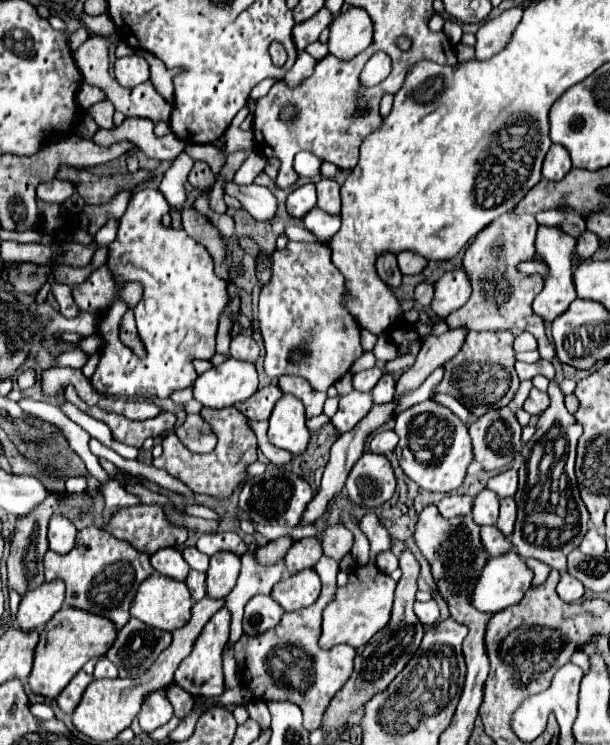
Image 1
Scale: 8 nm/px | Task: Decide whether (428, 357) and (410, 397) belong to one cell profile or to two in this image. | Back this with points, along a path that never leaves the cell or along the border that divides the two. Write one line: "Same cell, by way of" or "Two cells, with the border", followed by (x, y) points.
Two cells, with the border (398, 399), (404, 391), (414, 390), (415, 388), (418, 388), (430, 376), (430, 373), (433, 373), (436, 369), (439, 369), (440, 367), (444, 367)

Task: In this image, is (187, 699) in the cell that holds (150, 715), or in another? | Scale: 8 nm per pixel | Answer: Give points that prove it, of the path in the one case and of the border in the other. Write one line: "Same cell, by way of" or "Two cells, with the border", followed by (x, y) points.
Two cells, with the border (165, 690), (166, 697), (168, 698), (168, 701), (170, 701), (170, 703), (172, 704), (174, 716)

